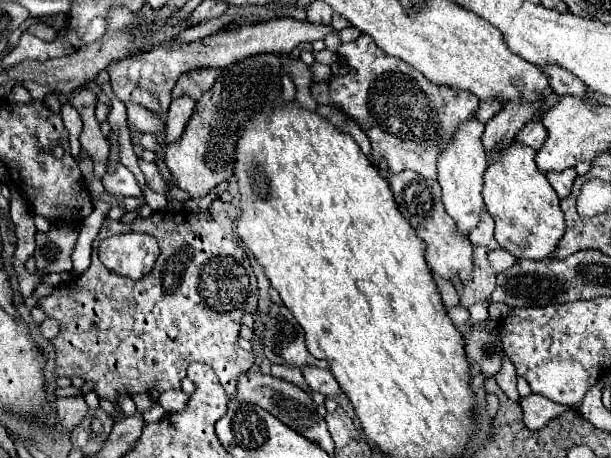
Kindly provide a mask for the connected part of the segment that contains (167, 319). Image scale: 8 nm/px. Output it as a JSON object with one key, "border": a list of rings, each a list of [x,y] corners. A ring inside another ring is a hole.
{"border":[[[216,199],[208,211],[154,211],[150,217],[136,219],[138,223],[132,221],[126,225],[126,229],[120,221],[104,219],[102,229],[94,239],[92,265],[84,271],[84,275],[78,275],[76,279],[56,287],[52,295],[40,299],[46,315],[56,317],[60,323],[60,333],[54,339],[56,375],[92,381],[96,385],[96,395],[100,399],[112,401],[114,407],[118,407],[120,395],[134,397],[138,393],[148,393],[150,389],[158,389],[160,393],[168,389],[180,389],[188,365],[198,361],[210,365],[218,375],[226,395],[234,397],[240,373],[250,371],[254,365],[254,355],[238,345],[240,319],[244,313],[252,313],[258,303],[258,283],[252,265],[246,251],[238,245],[236,233],[232,229],[236,215],[238,213],[232,203]],[[134,229],[156,237],[160,243],[160,257],[156,259],[152,273],[140,281],[132,281],[110,271],[98,259],[98,243],[104,237]]]}

